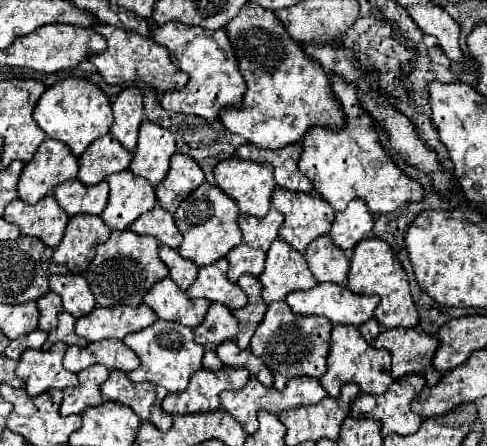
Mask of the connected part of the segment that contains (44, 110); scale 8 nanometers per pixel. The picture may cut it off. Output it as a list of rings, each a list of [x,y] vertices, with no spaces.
[[[65,78],[43,92],[43,96],[35,106],[33,118],[49,138],[65,142],[71,148],[71,152],[79,158],[91,142],[109,132],[113,122],[113,112],[111,112],[111,100],[99,86],[83,78]]]

